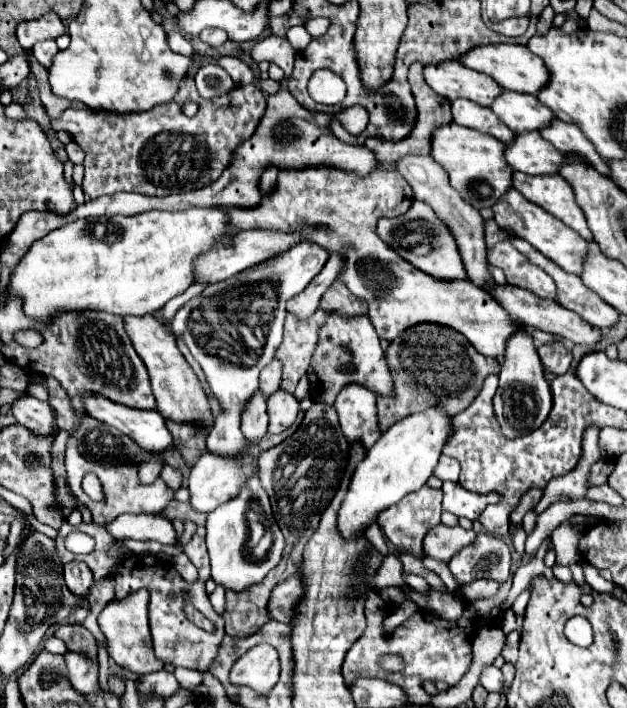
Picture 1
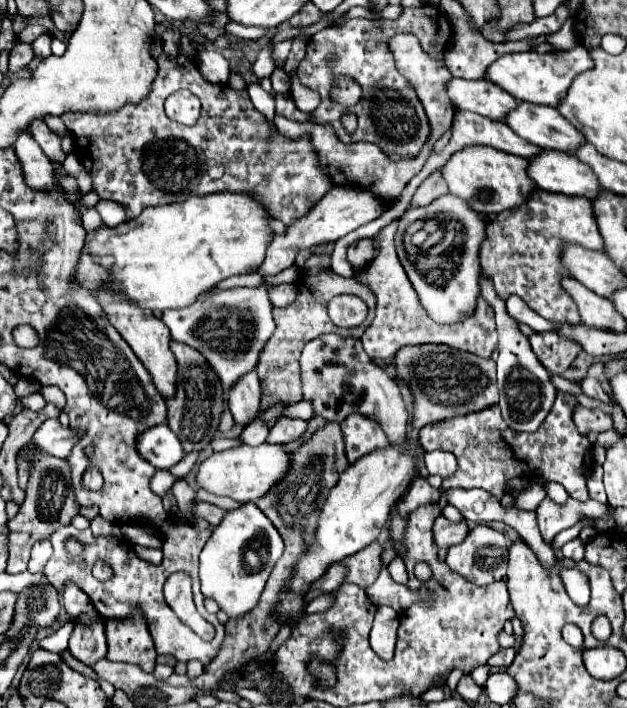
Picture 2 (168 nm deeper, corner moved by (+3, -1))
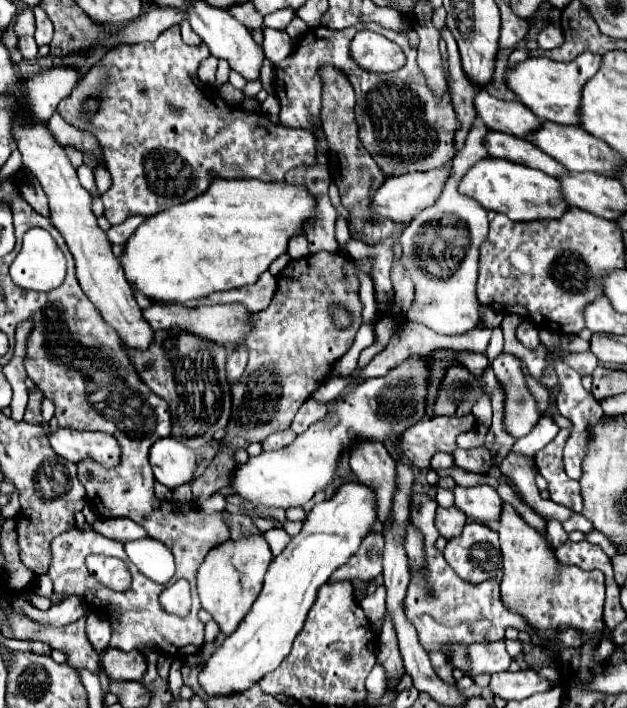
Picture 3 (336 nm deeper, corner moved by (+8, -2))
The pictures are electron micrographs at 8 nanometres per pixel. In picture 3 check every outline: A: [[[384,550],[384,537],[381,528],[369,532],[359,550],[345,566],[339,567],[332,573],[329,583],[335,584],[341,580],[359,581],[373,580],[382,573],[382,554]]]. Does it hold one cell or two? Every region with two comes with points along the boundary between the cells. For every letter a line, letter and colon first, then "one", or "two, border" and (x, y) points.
A: one

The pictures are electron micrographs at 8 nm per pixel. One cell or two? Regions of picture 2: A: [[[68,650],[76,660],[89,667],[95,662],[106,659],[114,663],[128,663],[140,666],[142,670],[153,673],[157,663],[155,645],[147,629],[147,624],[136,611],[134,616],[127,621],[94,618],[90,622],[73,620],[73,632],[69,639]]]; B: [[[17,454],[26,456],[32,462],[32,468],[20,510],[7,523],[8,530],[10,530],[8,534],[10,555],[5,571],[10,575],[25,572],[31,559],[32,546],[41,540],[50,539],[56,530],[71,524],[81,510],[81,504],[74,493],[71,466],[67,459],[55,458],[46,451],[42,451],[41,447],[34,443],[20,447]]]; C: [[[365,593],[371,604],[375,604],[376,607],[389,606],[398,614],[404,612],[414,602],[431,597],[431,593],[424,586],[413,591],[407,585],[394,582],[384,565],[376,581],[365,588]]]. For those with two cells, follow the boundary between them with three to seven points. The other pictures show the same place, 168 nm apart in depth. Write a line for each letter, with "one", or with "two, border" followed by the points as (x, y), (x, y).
A: two, border (106, 620), (104, 622), (106, 656)
B: one
C: one

